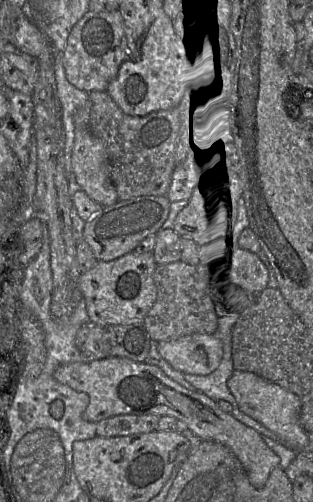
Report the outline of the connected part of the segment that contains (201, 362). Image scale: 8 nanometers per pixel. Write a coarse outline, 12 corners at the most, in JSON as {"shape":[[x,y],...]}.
{"shape":[[208,333],[159,341],[169,365],[183,374],[209,375],[223,357]]}

